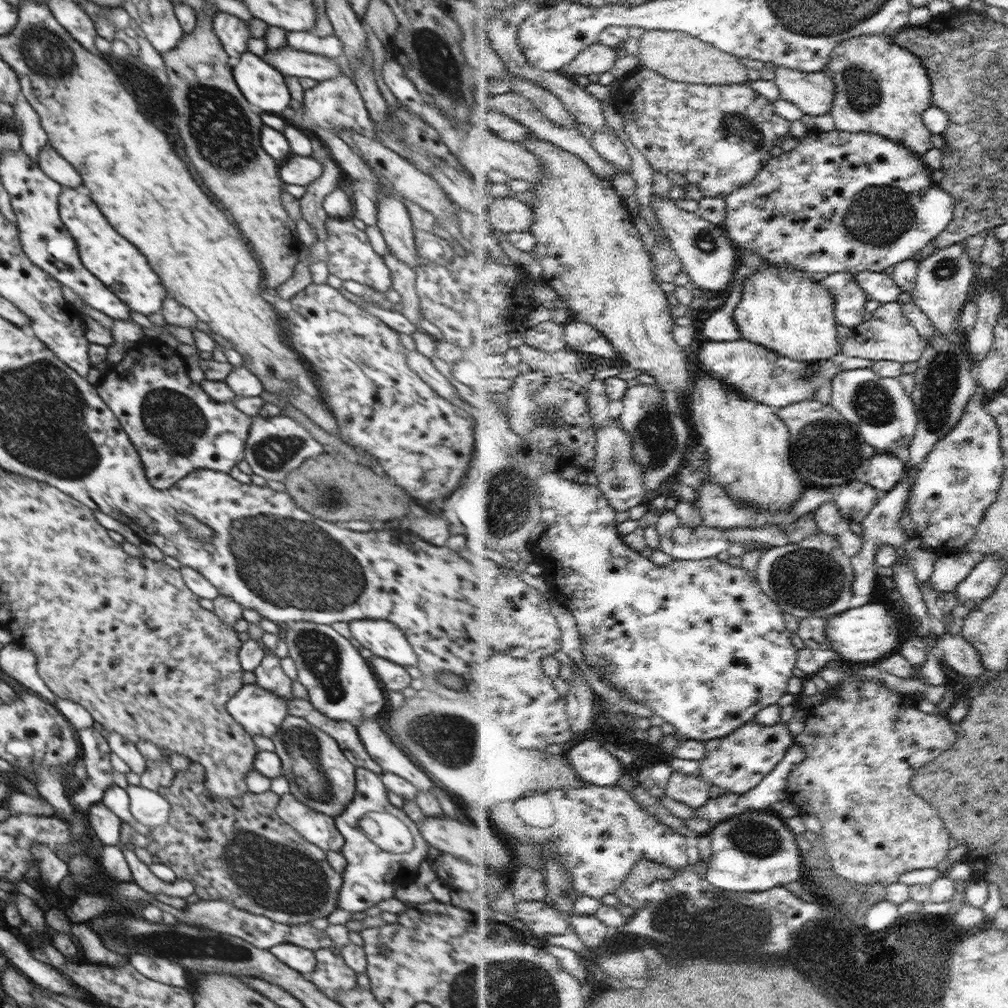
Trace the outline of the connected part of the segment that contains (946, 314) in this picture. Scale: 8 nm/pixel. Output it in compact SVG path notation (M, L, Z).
M965 243L938 248L929 257L921 258L919 263L919 279L916 288L910 292L913 300L932 321L935 330L944 335L952 334L959 330L962 309L971 300L968 292L976 274L976 265L970 261Z

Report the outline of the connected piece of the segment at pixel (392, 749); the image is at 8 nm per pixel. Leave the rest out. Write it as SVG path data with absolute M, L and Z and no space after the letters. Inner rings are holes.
M377 717L362 720L357 733L368 754L383 768L384 773L392 773L410 782L418 791L434 793L434 782L410 761L402 749L386 734L377 721Z

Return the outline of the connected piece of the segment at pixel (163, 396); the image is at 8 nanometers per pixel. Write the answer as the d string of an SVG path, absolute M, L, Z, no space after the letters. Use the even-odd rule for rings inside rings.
M148 337L142 340L142 346L138 344L138 348L128 345L120 366L122 368L118 368L118 374L124 372L124 378L120 378L120 382L102 382L96 390L108 408L114 412L124 432L130 436L136 452L142 456L146 476L156 490L168 490L168 486L172 486L176 480L184 478L192 470L210 469L229 473L240 461L244 461L245 442L252 416L244 414L236 402L212 400L200 385L188 376L190 364L178 355L176 349L166 343L162 344L162 362L158 366L158 339Z

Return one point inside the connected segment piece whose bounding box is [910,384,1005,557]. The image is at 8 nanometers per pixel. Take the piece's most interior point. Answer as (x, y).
(958, 481)

